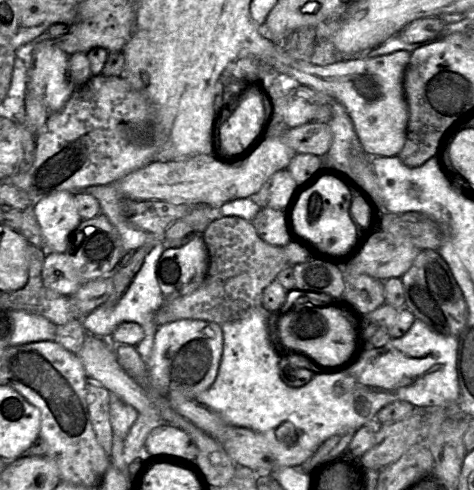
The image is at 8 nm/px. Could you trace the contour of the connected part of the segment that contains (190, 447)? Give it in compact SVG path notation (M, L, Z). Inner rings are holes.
M161 424L149 433L144 449L150 454L174 454L191 460L198 455L198 448L190 436L169 424Z

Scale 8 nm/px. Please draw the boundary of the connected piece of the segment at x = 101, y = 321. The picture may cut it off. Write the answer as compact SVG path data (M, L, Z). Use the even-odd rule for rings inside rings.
M157 244L146 256L141 269L138 271L126 292L117 301L107 301L89 314L81 318L81 323L87 333L108 339L114 329L121 323L132 322L139 324L144 331L143 340L135 347L146 362L151 355L154 339L159 326L155 322L155 314L164 304L164 295L156 276L156 266L164 252L164 244Z

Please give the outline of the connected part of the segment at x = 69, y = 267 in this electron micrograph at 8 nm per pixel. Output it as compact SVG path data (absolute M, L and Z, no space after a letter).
M47 252L42 267L42 281L47 289L72 297L83 284L69 256Z

